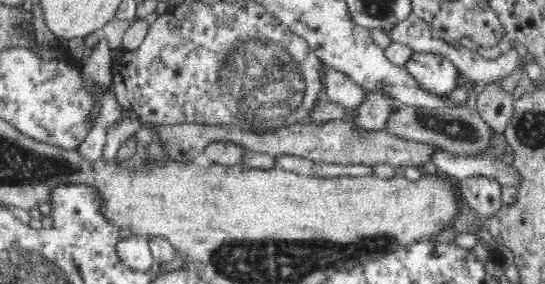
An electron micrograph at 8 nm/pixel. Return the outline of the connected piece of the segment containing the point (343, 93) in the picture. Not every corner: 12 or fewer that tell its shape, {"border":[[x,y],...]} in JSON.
{"border":[[320,63],[322,96],[351,110],[367,91],[348,75]]}

